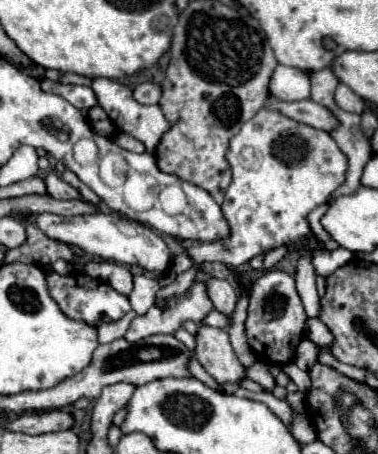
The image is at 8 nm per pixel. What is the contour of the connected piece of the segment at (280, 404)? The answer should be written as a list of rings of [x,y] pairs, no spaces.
[[[238,388],[236,396],[242,396],[242,398],[250,398],[250,400],[258,400],[258,402],[264,402],[286,426],[292,426],[292,420],[294,420],[294,412],[290,408],[290,404],[286,400],[278,400],[276,396],[272,396],[270,392],[260,392],[260,394],[254,394],[246,388]]]

